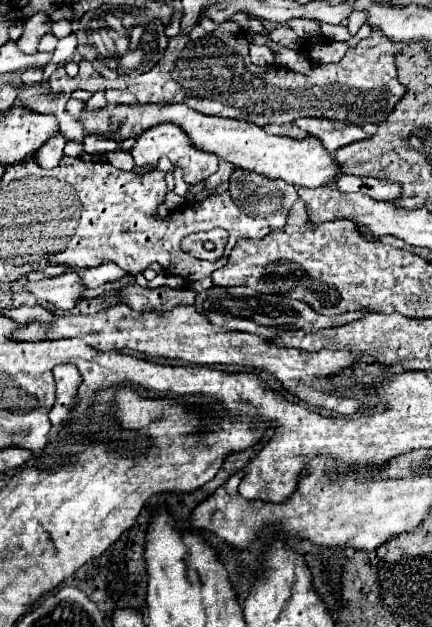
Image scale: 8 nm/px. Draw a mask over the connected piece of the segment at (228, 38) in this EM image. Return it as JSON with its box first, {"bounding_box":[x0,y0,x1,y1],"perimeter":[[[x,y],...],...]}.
{"bounding_box":[18,22,406,142],"perimeter":[[[224,22],[216,32],[204,34],[196,38],[192,32],[188,34],[178,34],[168,40],[168,48],[164,50],[162,60],[158,64],[138,76],[138,78],[128,78],[128,80],[106,80],[100,72],[92,68],[92,64],[80,64],[80,72],[76,78],[66,76],[62,68],[56,70],[56,74],[50,78],[50,88],[52,94],[44,94],[44,86],[38,84],[34,86],[18,86],[18,102],[30,106],[34,112],[52,112],[58,118],[59,130],[66,134],[66,140],[83,142],[85,135],[81,123],[77,123],[69,113],[64,110],[66,102],[70,100],[70,94],[78,88],[88,90],[88,92],[100,92],[100,90],[128,90],[138,98],[138,104],[176,104],[176,102],[188,102],[190,108],[206,114],[206,116],[222,116],[222,118],[236,118],[236,120],[246,120],[254,122],[256,126],[266,126],[266,124],[284,124],[284,122],[294,122],[298,118],[328,118],[328,120],[338,120],[338,122],[348,122],[348,124],[382,124],[388,114],[392,112],[394,104],[404,96],[406,88],[398,82],[396,78],[396,66],[394,66],[394,56],[400,48],[404,47],[404,42],[390,42],[378,28],[372,28],[370,36],[360,40],[354,48],[348,48],[346,56],[338,64],[318,64],[312,66],[306,74],[292,72],[282,66],[254,66],[248,58],[248,38],[246,34],[238,28],[234,22]]]}

